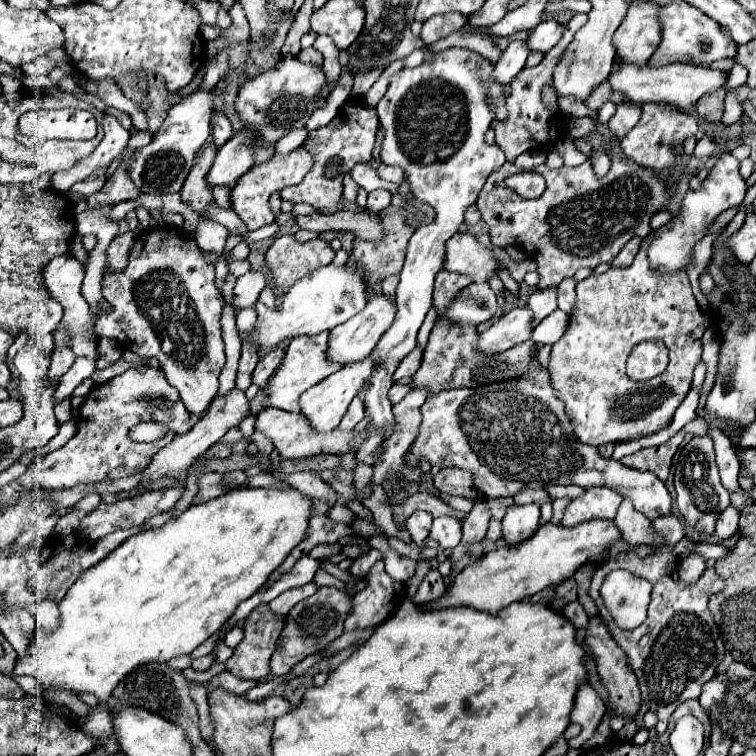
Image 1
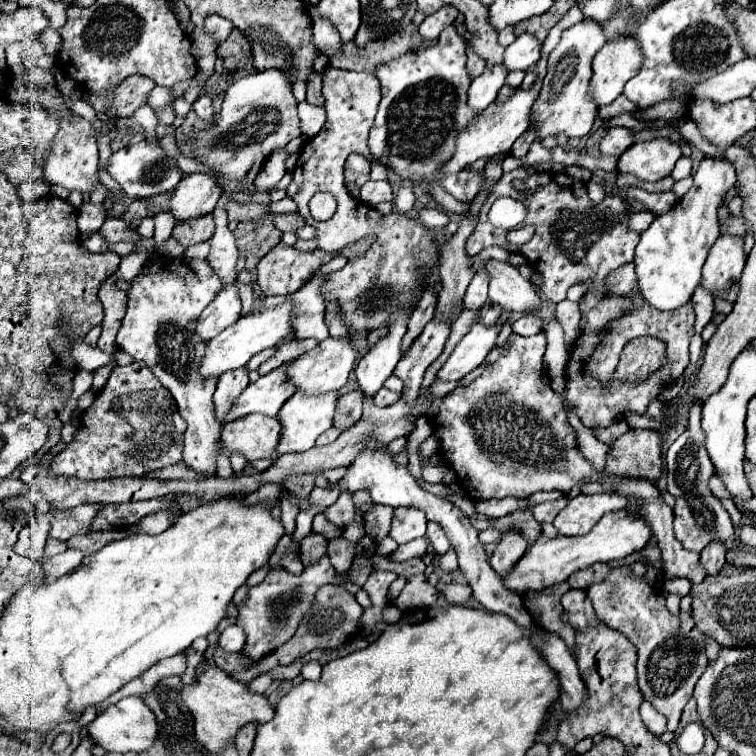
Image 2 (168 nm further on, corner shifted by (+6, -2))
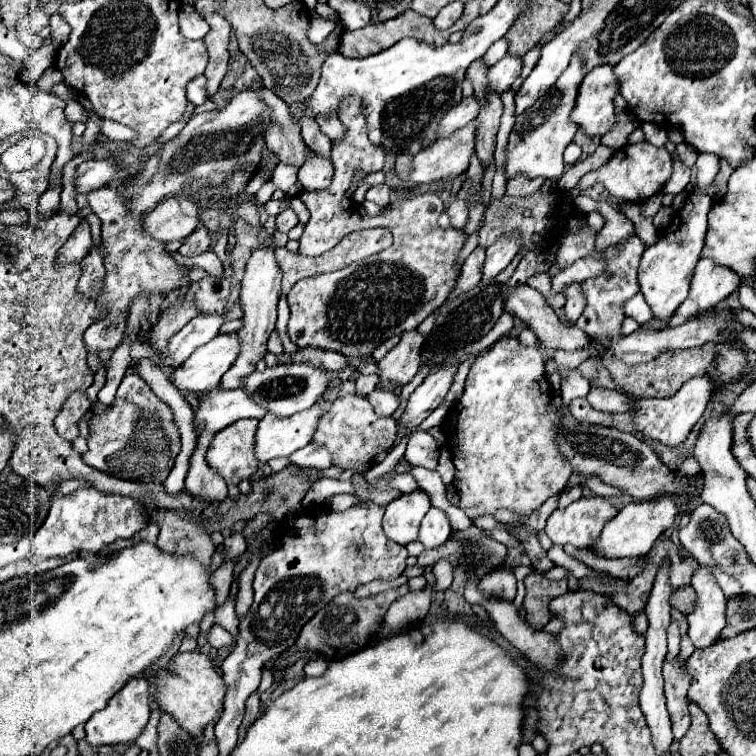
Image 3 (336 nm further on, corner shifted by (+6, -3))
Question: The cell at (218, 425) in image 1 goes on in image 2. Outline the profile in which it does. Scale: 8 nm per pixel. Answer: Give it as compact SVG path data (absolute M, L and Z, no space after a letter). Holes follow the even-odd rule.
M245 366L219 376L213 400L215 400L215 414L221 422L223 422L225 414L231 410L233 398L237 398L245 390L247 384L249 384L249 372L245 370Z

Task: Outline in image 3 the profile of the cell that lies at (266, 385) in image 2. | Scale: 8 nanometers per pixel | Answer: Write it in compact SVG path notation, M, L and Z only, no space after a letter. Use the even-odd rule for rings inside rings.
M217 387L199 397L199 409L195 413L195 421L205 431L217 433L239 419L247 417L263 419L263 415L265 407L257 405L245 391L241 389L223 391Z

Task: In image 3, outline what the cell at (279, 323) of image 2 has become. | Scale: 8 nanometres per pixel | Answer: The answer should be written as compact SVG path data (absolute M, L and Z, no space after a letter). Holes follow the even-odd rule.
M221 333L193 351L193 355L171 373L171 381L181 391L205 393L219 385L223 373L241 353L237 333Z

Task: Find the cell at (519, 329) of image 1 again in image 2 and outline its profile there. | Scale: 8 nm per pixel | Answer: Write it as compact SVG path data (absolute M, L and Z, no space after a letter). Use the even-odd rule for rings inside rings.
M473 324L471 330L463 336L463 340L455 346L449 360L441 366L441 370L437 372L437 378L445 382L461 380L465 374L477 368L485 360L489 350L495 346L497 332L499 332L497 326L485 328L485 326Z

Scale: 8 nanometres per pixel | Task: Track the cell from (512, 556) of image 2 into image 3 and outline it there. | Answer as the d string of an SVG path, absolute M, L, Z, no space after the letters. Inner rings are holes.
M501 565L497 567L495 571L487 573L483 579L481 579L481 589L487 591L489 595L497 595L501 599L515 599L515 593L517 593L517 579L515 579L515 573L513 573L513 567L511 565Z

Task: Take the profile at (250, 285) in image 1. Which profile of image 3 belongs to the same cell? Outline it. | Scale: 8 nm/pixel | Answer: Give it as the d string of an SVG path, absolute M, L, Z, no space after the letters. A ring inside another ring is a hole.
M197 315L191 319L173 339L169 339L169 355L167 357L153 357L153 361L161 367L177 367L181 365L197 347L211 341L215 335L219 335L221 325L225 323L225 315Z

